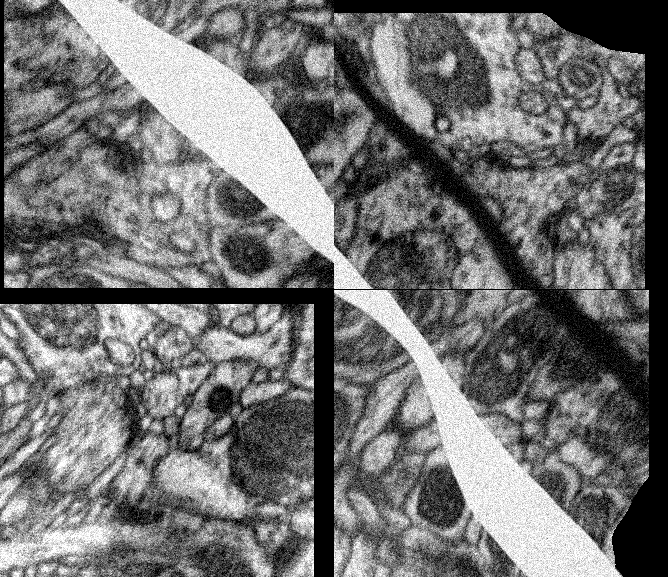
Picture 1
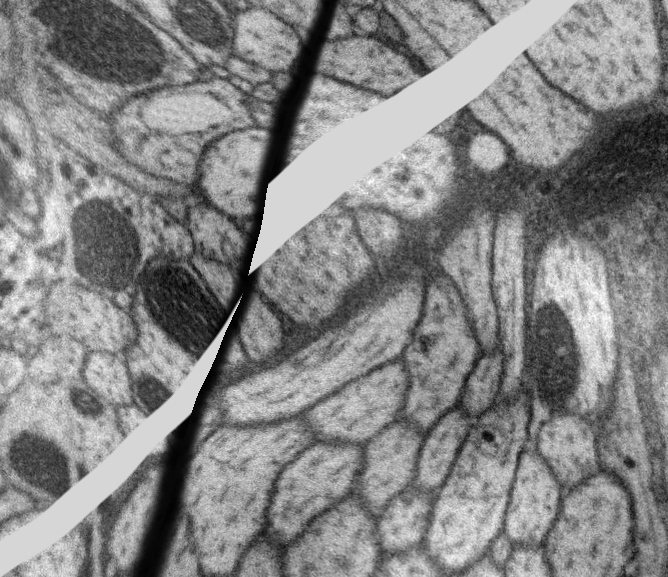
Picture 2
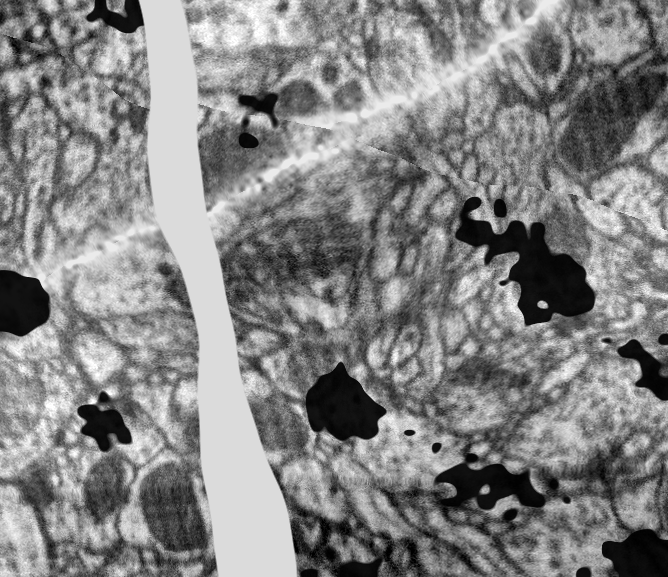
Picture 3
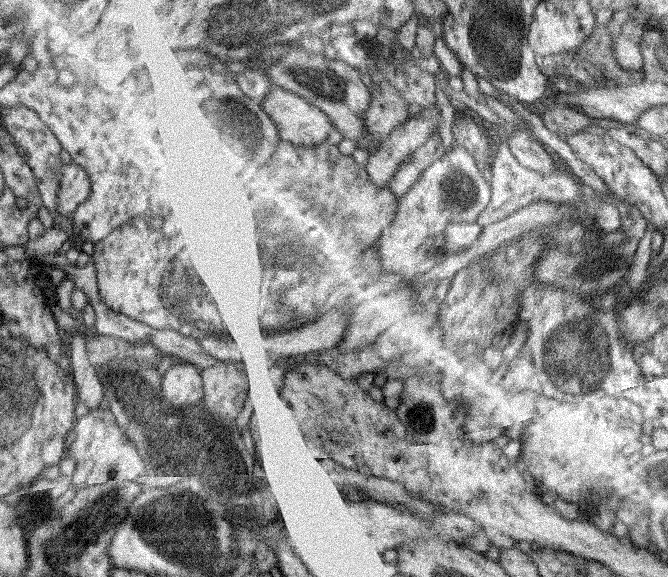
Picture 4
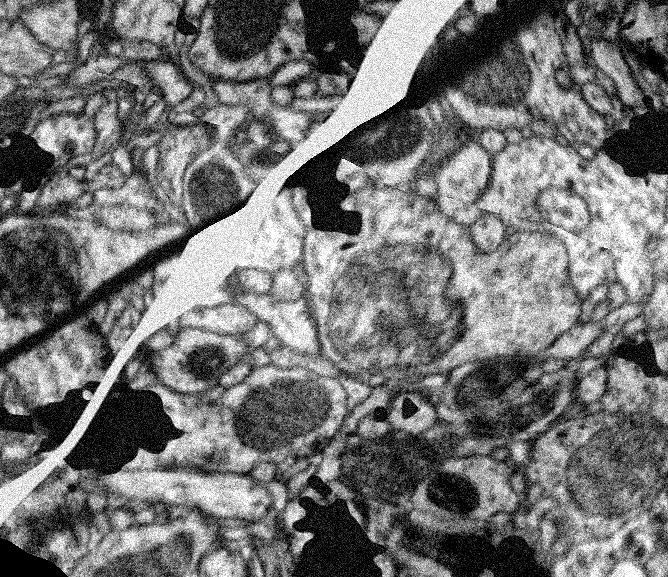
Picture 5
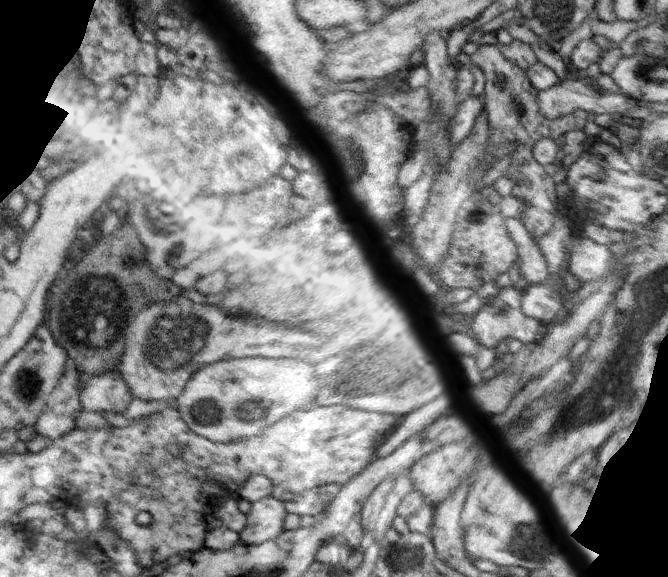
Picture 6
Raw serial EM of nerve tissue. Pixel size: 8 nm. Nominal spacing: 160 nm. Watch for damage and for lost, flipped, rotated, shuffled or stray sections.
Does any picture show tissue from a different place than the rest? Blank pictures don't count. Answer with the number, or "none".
2

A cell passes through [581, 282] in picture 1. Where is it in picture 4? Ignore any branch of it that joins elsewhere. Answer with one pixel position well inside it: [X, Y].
[76, 186]

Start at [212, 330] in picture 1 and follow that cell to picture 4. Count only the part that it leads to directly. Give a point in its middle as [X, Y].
[326, 333]

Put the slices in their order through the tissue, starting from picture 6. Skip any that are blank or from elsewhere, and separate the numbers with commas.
6, 3, 4, 5, 1

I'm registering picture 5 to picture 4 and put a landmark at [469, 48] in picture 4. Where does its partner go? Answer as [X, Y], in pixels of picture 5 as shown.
[270, 44]

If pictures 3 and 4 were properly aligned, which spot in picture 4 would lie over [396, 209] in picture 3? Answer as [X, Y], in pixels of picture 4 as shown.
[348, 201]

